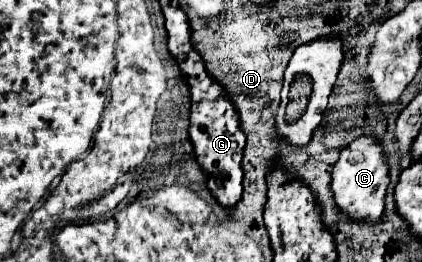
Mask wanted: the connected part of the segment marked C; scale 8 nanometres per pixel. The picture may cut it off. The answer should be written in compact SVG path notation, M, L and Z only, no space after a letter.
M360 137L356 141L352 141L346 149L342 149L340 159L336 161L334 171L332 171L330 189L334 195L336 209L342 215L346 215L350 221L380 225L388 183L390 183L388 165L384 161L384 153L382 153L378 141L372 137Z

